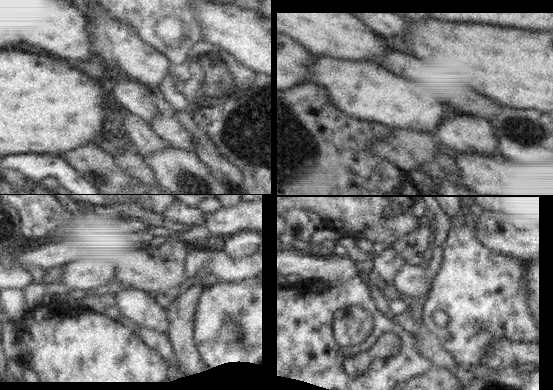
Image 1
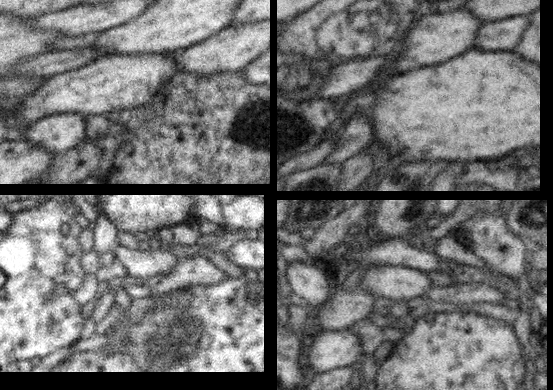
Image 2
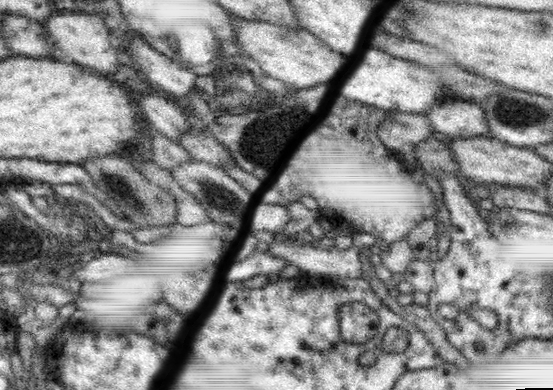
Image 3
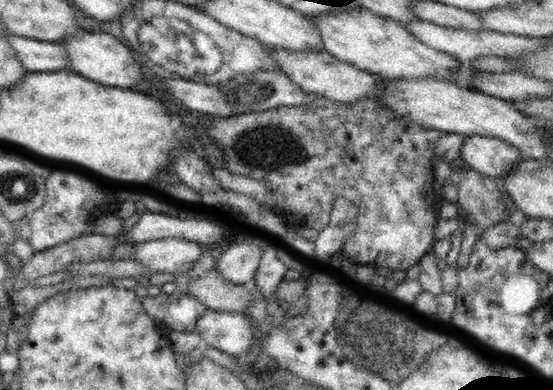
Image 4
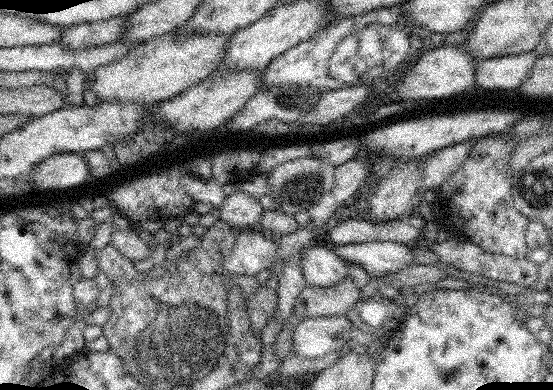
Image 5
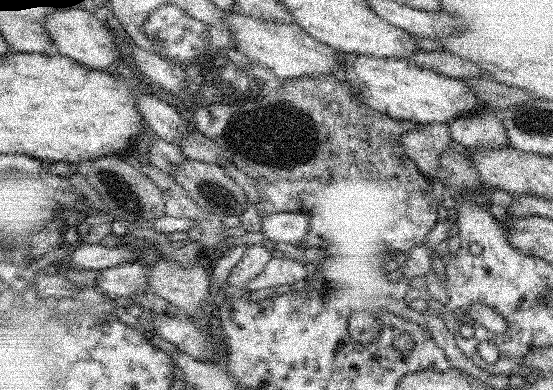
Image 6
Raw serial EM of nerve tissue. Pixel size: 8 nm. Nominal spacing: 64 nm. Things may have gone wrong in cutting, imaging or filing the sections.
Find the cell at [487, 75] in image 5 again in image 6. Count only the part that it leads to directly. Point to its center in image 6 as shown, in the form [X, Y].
[24, 36]

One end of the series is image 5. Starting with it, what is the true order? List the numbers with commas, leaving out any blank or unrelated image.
5, 4, 2, 6, 3, 1

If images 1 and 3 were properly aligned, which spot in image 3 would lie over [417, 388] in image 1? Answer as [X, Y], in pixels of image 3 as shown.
[424, 383]

